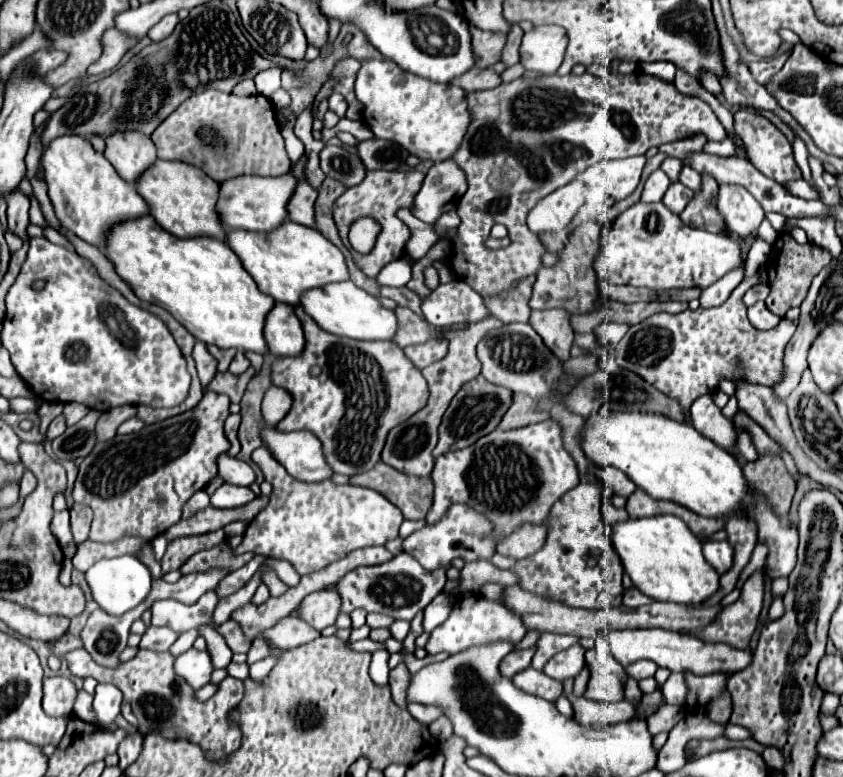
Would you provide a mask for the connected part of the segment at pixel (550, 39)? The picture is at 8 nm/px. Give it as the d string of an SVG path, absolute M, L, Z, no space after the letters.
M544 24L544 26L534 26L530 32L524 32L522 36L522 44L520 44L520 64L526 70L538 72L538 74L556 74L556 70L562 64L564 52L566 52L566 30L562 26L552 26L552 24Z

